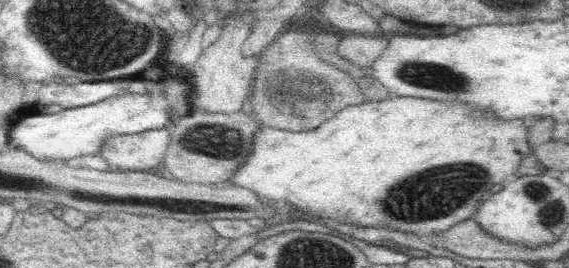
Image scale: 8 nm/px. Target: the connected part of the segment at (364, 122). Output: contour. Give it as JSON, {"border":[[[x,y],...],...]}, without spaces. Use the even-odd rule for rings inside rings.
{"border":[[[385,99],[381,103],[363,103],[363,105],[351,105],[339,111],[333,119],[327,119],[323,125],[319,125],[313,131],[301,131],[301,133],[291,133],[291,131],[279,131],[271,127],[263,127],[255,133],[253,139],[253,151],[247,157],[245,165],[241,165],[231,183],[245,187],[253,194],[257,194],[263,203],[279,203],[292,206],[291,211],[297,215],[310,215],[313,218],[322,217],[332,219],[347,225],[358,225],[359,227],[383,226],[390,230],[413,233],[419,237],[427,237],[445,231],[453,227],[456,223],[471,217],[471,213],[479,205],[479,199],[483,199],[487,193],[497,184],[503,185],[506,181],[515,177],[519,164],[525,157],[534,156],[535,150],[527,144],[529,128],[526,128],[523,121],[513,119],[513,121],[497,121],[493,115],[477,115],[473,117],[473,111],[469,111],[461,103],[437,103],[437,101],[425,101],[425,99]]]}

